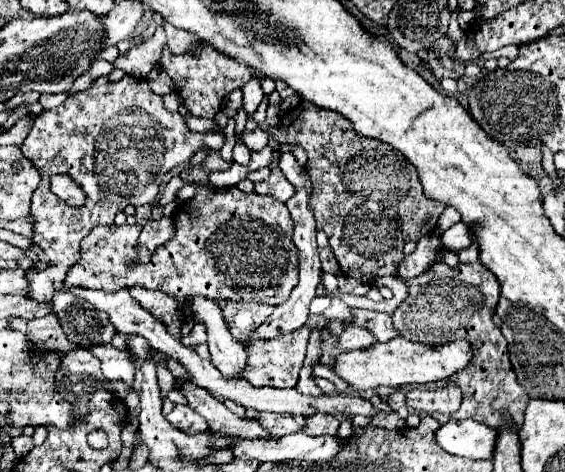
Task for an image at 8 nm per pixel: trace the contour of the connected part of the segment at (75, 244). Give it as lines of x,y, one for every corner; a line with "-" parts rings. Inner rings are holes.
124,76
120,82
92,84
90,90
74,94
66,98
58,108
46,110
42,116
36,116
34,126
20,148
22,148
22,154
34,164
34,168
38,168
42,176
30,206
30,216
34,218
32,240
46,252
46,256
50,258
50,266
44,272
34,272
34,270
26,272
30,282
30,298
38,302
46,302
58,290
62,290
68,270
80,260
80,240
88,236
92,228
112,224
114,216
122,212
128,204
142,206
142,204
154,202
160,192
162,176
166,172
170,172
180,164
186,164
196,154
196,150
204,146
210,150
220,150
224,146
224,140
226,136
222,130
206,132
206,134
190,132
186,128
184,118
178,112
176,114
168,112
164,108
162,98
150,90
148,82
134,76
-
54,174
66,174
74,178
74,182
84,190
86,202
80,208
68,206
50,190
50,176

